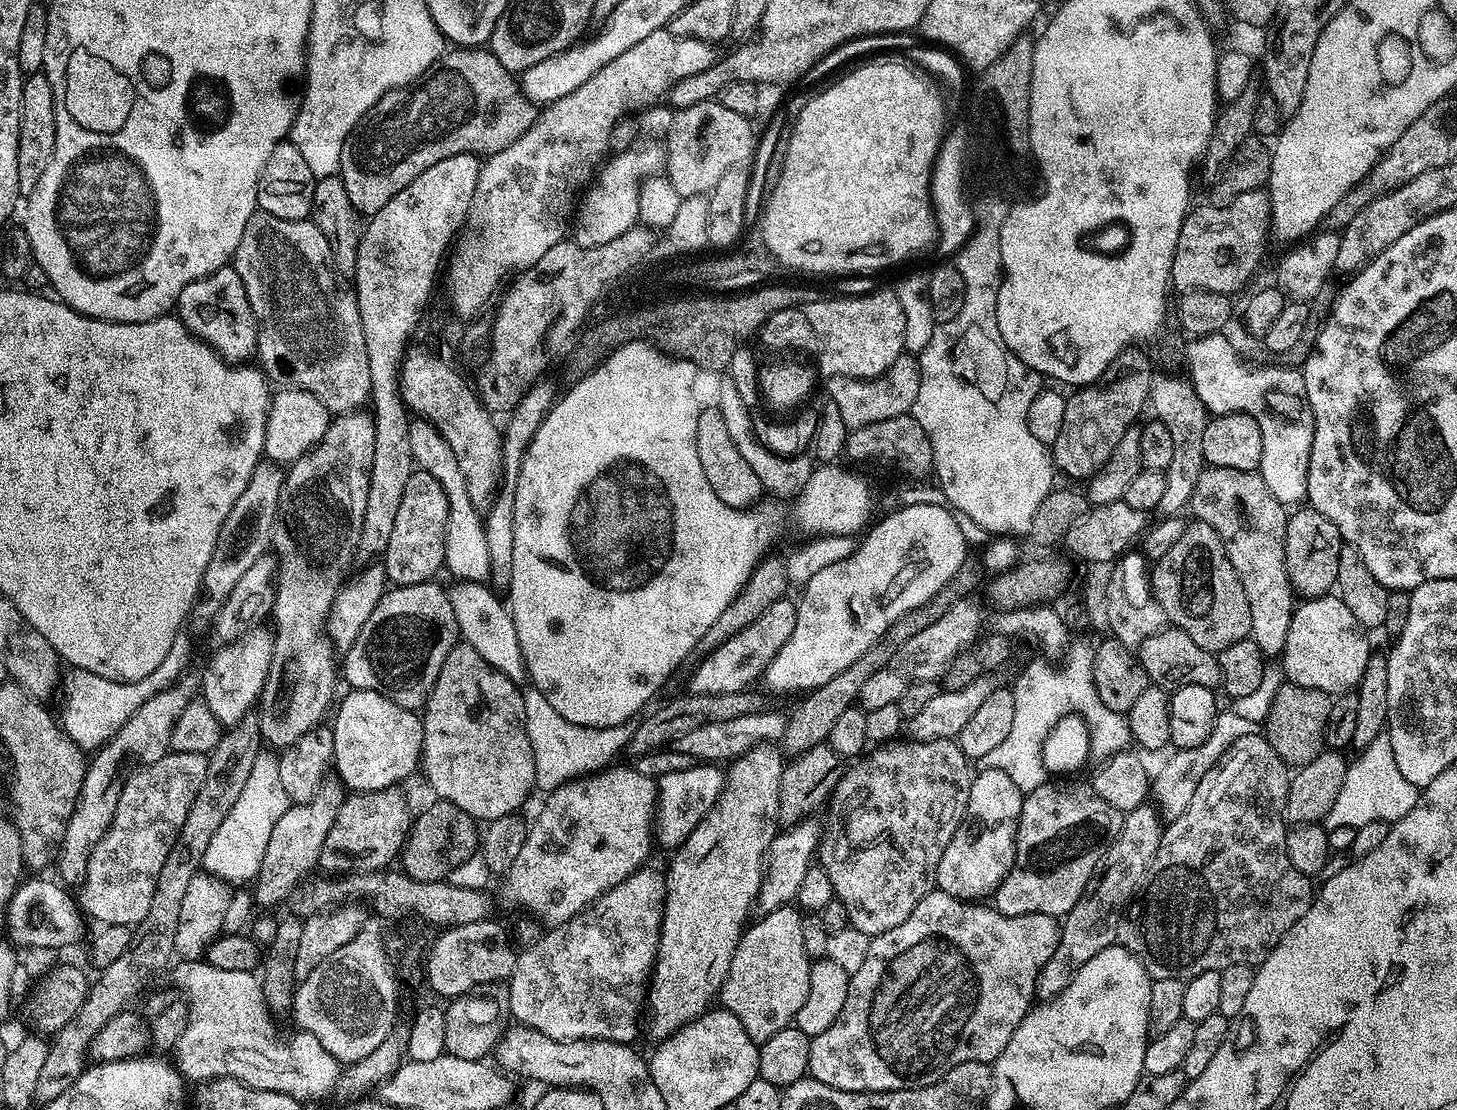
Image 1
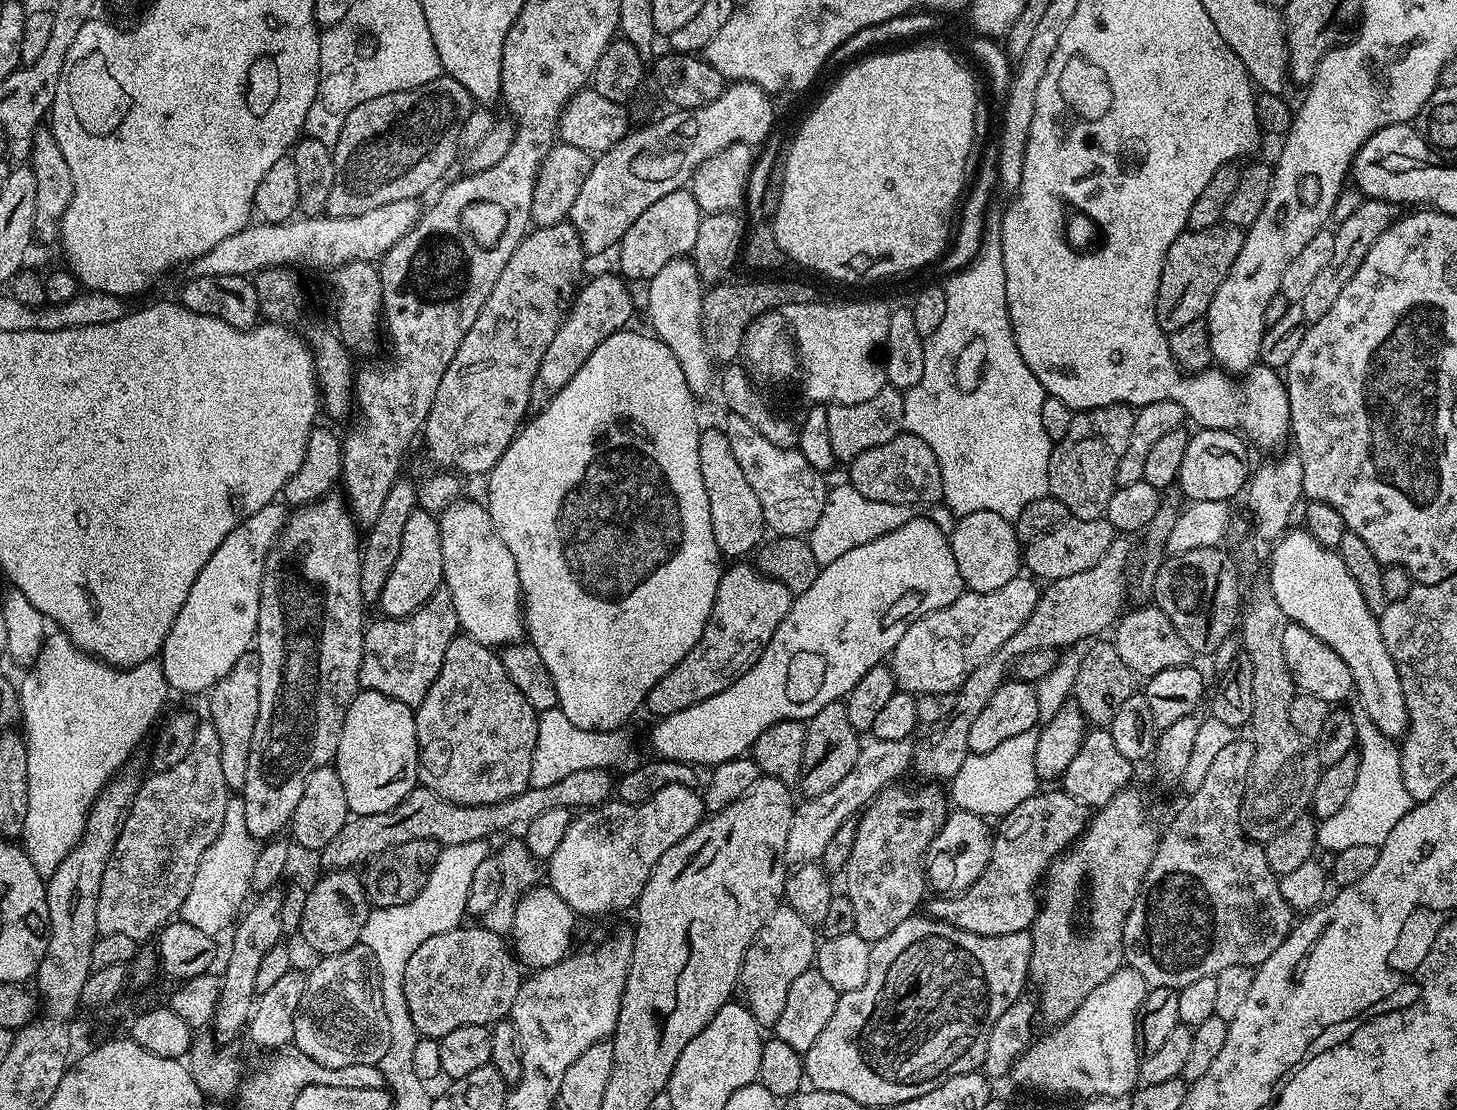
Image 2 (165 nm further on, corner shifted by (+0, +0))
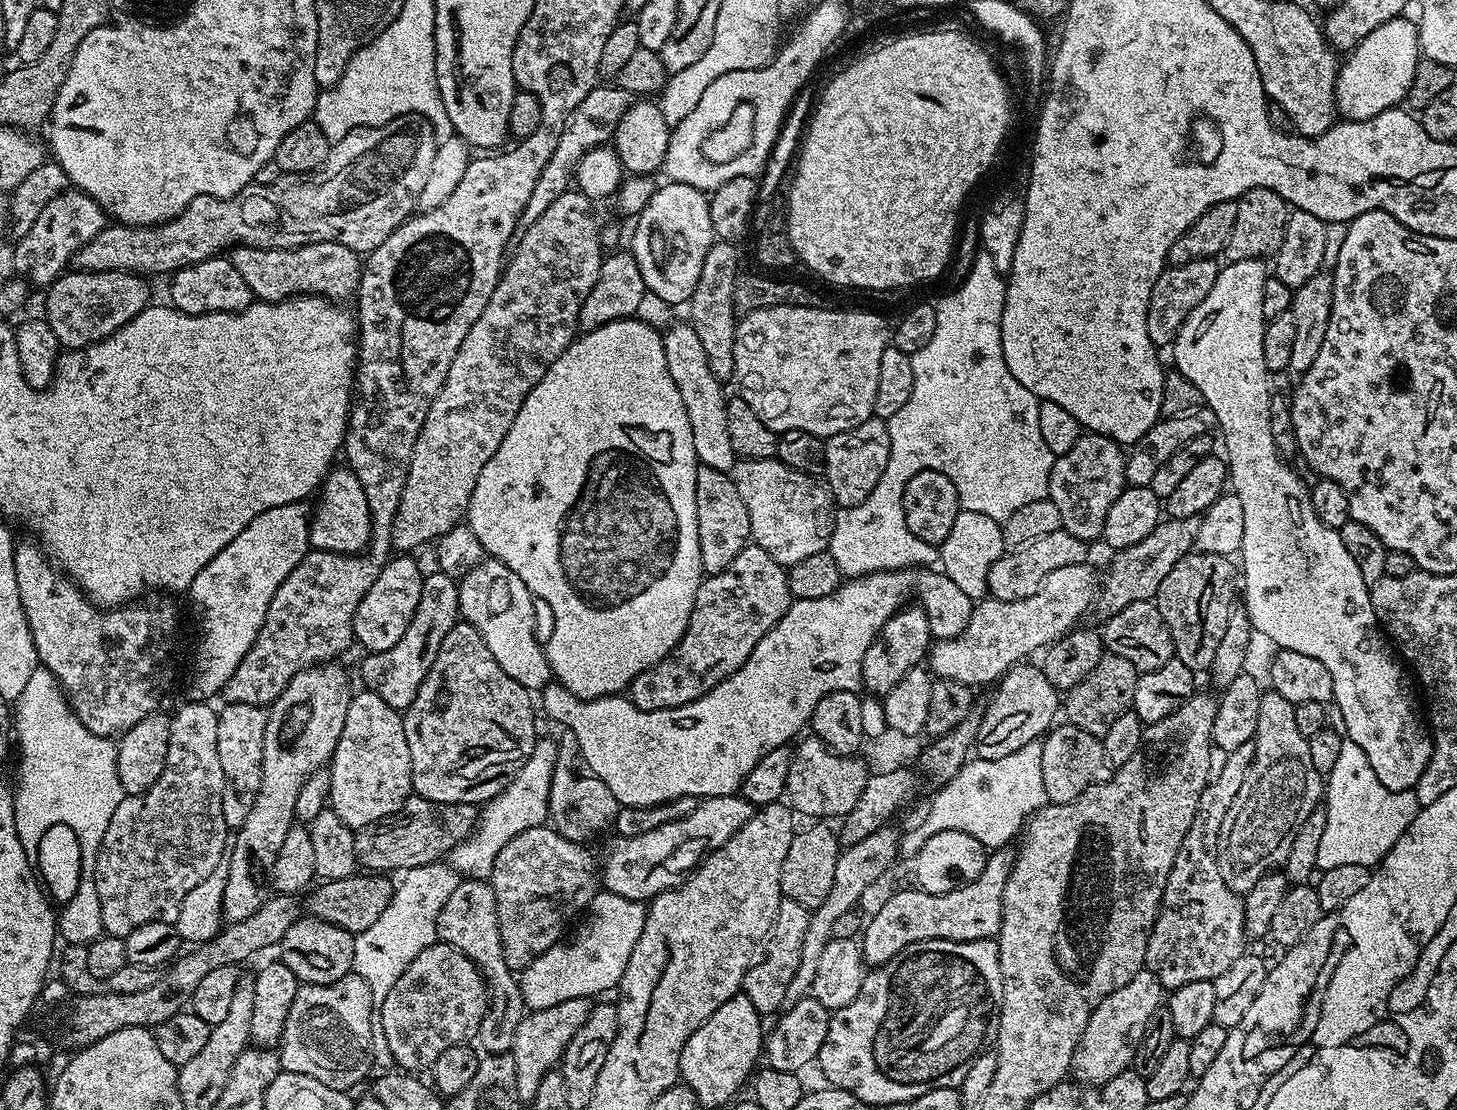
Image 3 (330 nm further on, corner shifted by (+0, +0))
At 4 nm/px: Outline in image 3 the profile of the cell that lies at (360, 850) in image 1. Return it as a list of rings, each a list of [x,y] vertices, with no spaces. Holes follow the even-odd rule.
[[[304,914],[281,938],[278,960],[279,963],[290,966],[290,970],[294,970],[301,984],[338,982],[353,971],[355,941],[355,935],[342,930],[342,926],[334,926],[330,922],[318,919],[317,916]]]

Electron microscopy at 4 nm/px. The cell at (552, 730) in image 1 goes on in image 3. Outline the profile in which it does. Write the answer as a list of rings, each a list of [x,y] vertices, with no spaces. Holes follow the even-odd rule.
[[[537,739],[534,750],[530,750],[530,758],[526,758],[518,774],[514,774],[510,786],[506,786],[506,790],[502,790],[479,809],[476,829],[462,843],[454,846],[454,850],[446,857],[447,863],[451,864],[461,877],[488,880],[492,875],[492,867],[502,857],[502,846],[506,846],[510,838],[518,838],[522,830],[539,828],[549,819],[548,799],[557,755],[558,749],[554,741]]]

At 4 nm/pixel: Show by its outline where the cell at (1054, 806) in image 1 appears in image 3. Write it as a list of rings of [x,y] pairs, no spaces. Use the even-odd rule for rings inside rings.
[[[1005,846],[988,852],[988,861],[978,874],[968,884],[950,890],[946,894],[930,894],[920,891],[919,887],[911,886],[905,892],[896,892],[870,919],[862,929],[860,949],[864,952],[864,963],[868,966],[879,966],[894,958],[906,946],[917,944],[923,940],[991,940],[1000,935],[1002,926],[1002,890],[1006,890],[1006,878],[1012,873],[1014,852]]]

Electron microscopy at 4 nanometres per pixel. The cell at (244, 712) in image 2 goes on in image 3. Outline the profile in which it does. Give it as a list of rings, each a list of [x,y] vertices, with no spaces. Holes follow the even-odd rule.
[[[238,702],[225,703],[218,712],[218,762],[222,762],[222,818],[226,818],[229,829],[240,828],[246,822],[246,814],[250,814],[250,806],[254,806],[258,786],[262,782],[262,746],[266,742],[267,711],[261,705]]]

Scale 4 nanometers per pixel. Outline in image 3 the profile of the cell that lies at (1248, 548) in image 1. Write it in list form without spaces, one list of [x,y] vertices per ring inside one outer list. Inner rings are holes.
[[[1271,690],[1262,691],[1262,706],[1258,706],[1258,730],[1256,731],[1256,739],[1252,741],[1254,758],[1250,762],[1248,773],[1244,775],[1242,790],[1238,790],[1238,798],[1234,798],[1234,802],[1230,802],[1230,810],[1226,810],[1226,818],[1222,818],[1222,830],[1216,843],[1218,874],[1222,874],[1222,882],[1226,882],[1226,886],[1230,886],[1230,890],[1234,890],[1237,894],[1248,892],[1250,886],[1254,886],[1254,882],[1258,882],[1258,878],[1262,878],[1268,872],[1275,872],[1284,865],[1286,854],[1290,854],[1290,846],[1294,842],[1294,834],[1298,834],[1298,826],[1302,826],[1302,822],[1306,822],[1306,817],[1318,807],[1326,792],[1326,784],[1322,779],[1322,773],[1314,770],[1314,762],[1310,762],[1308,737],[1302,734],[1302,730],[1298,730],[1298,722],[1294,718],[1295,709],[1296,705],[1286,702],[1286,698],[1282,698],[1282,694]]]

